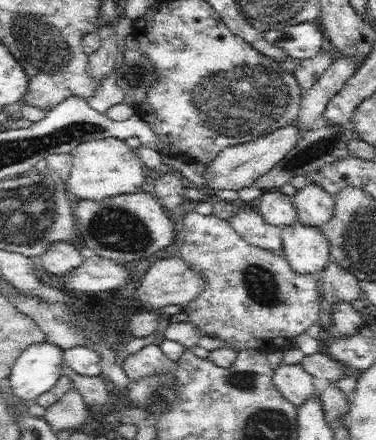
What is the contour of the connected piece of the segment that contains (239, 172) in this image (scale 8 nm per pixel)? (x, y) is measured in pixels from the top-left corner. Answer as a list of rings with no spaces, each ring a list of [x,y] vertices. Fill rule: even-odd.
[[[294,121],[283,128],[278,128],[263,136],[257,138],[257,140],[251,140],[251,142],[243,142],[243,144],[237,144],[237,146],[227,146],[223,148],[217,158],[213,162],[207,162],[207,174],[203,176],[210,189],[208,189],[207,198],[213,199],[214,190],[241,190],[241,188],[247,188],[254,185],[257,178],[261,178],[261,175],[269,172],[279,160],[285,158],[285,154],[293,148],[293,144],[299,142],[299,127],[297,127],[297,121]]]

